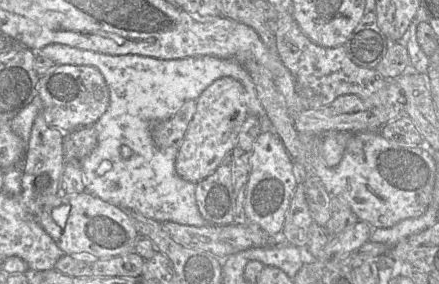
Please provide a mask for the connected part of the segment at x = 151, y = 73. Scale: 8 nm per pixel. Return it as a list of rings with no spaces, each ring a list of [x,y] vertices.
[[[57,43],[44,46],[37,54],[59,65],[95,67],[108,87],[108,108],[93,124],[97,145],[81,162],[85,191],[160,223],[170,221],[190,226],[211,225],[198,210],[195,184],[182,179],[176,172],[178,147],[158,149],[150,132],[152,122],[170,118],[186,101],[195,101],[215,80],[231,77],[241,84],[248,113],[259,119],[261,132],[273,132],[251,77],[235,60],[213,56],[160,60],[131,54],[107,55]]]

